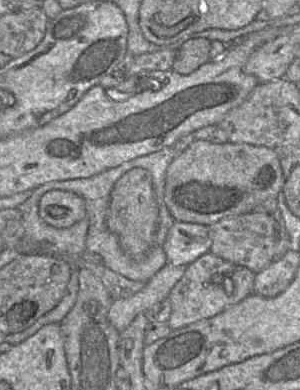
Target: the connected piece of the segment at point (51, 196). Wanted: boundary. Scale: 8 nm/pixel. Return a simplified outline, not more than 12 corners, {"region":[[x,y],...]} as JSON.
{"region":[[51,190],[39,215],[52,227],[67,228],[87,213],[81,196]]}

